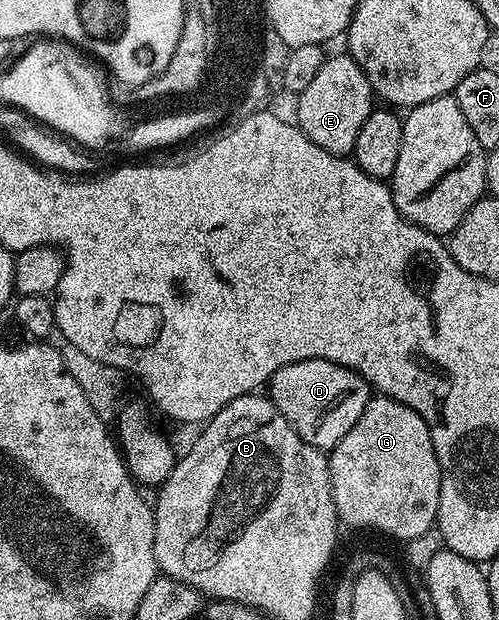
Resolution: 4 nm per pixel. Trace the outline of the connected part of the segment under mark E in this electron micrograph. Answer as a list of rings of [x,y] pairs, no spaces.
[[[338,53],[338,89],[302,89],[298,93],[300,99],[296,103],[296,116],[294,122],[300,128],[300,132],[314,145],[326,149],[326,153],[331,155],[351,156],[354,145],[358,141],[358,132],[361,131],[362,125],[366,125],[366,117],[374,110],[374,92],[366,73],[347,53]]]

